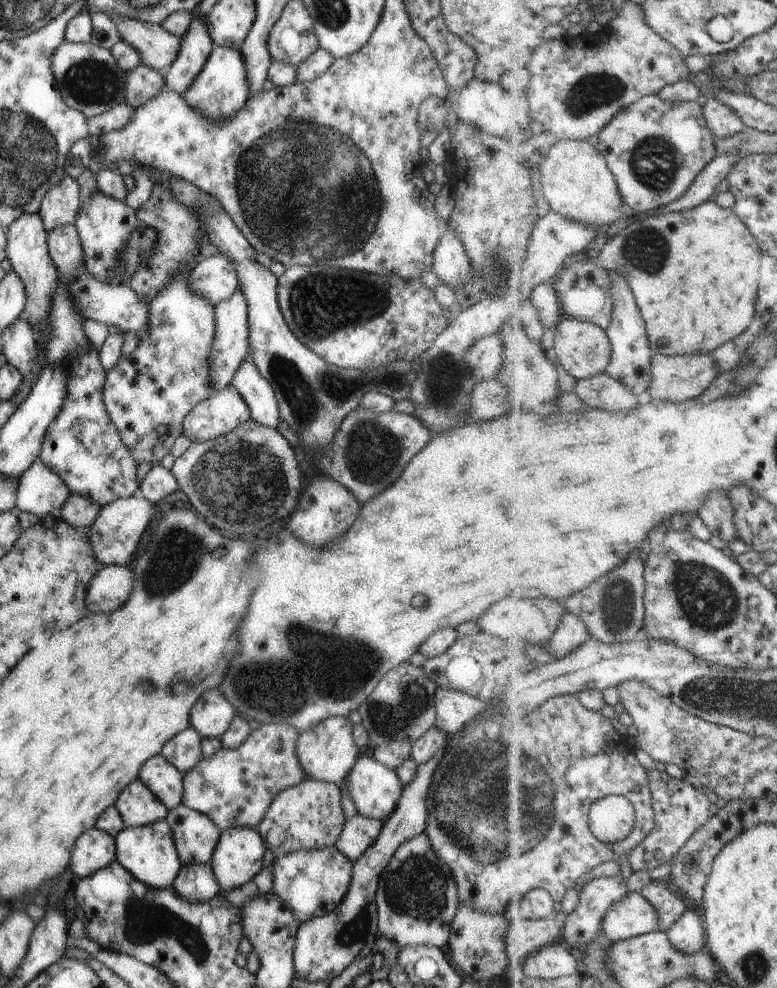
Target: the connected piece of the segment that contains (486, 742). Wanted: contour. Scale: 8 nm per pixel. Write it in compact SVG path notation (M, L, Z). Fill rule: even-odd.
M560 695L547 700L543 708L538 708L529 714L529 718L519 718L513 720L511 714L507 714L503 719L499 713L493 713L491 719L483 719L481 714L475 716L469 723L462 727L454 735L447 735L450 740L446 751L442 754L432 780L429 783L429 842L433 852L437 858L449 867L452 872L453 880L456 886L456 895L458 900L463 903L468 902L470 909L476 909L482 913L489 915L501 915L507 903L511 903L513 899L523 899L529 891L533 889L545 889L550 892L555 902L563 902L565 892L571 888L579 889L580 878L583 874L591 872L593 868L597 868L599 864L613 860L618 863L633 852L633 849L645 840L653 832L656 827L656 812L652 805L652 792L650 789L650 778L648 770L641 766L641 762L635 758L634 750L630 747L625 736L621 736L613 726L611 721L604 718L599 711L587 708L577 695ZM609 795L619 795L627 797L636 808L638 823L633 828L633 832L625 838L625 840L617 843L601 842L599 838L595 838L595 833L590 827L590 812L592 806Z

